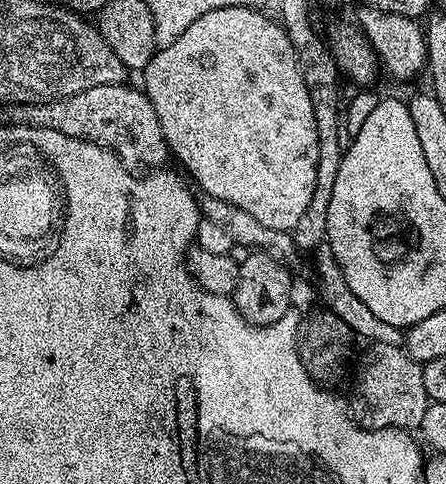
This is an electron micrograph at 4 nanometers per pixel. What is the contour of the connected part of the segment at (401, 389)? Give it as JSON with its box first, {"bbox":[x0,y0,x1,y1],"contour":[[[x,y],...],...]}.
{"bbox":[347,343,430,431],"contour":[[[372,343],[365,347],[365,353],[360,357],[353,379],[351,399],[348,398],[347,407],[352,422],[356,427],[365,431],[386,430],[416,430],[422,417],[425,415],[430,399],[425,393],[425,381],[422,364],[416,362],[408,355],[402,346],[385,345],[384,343]]]}

